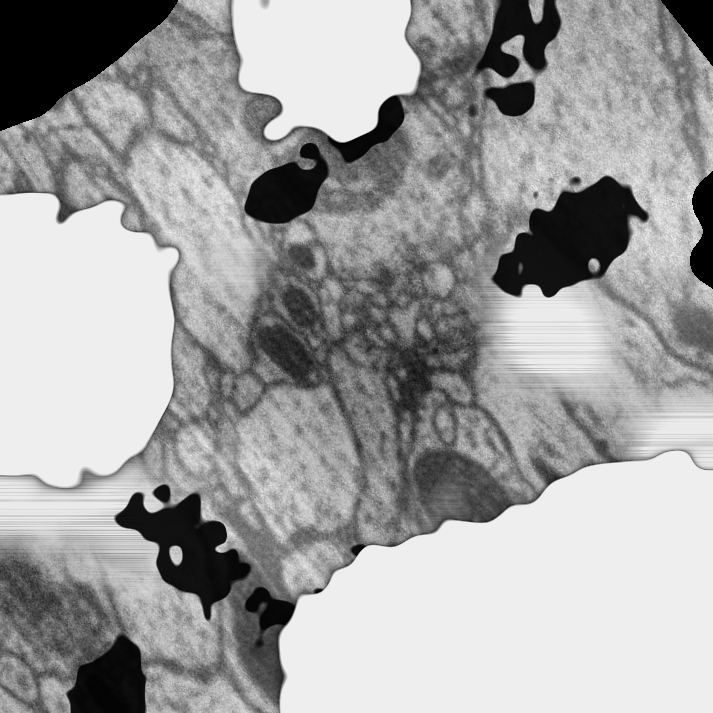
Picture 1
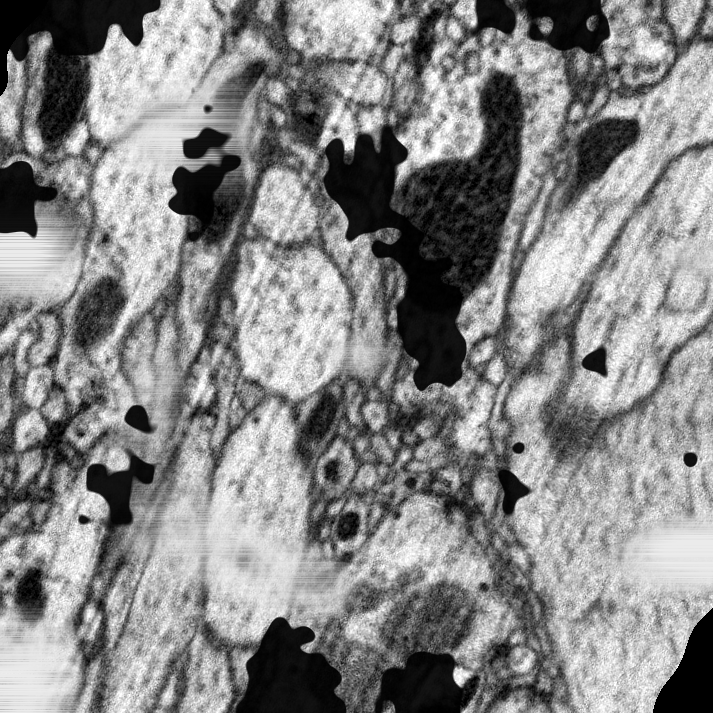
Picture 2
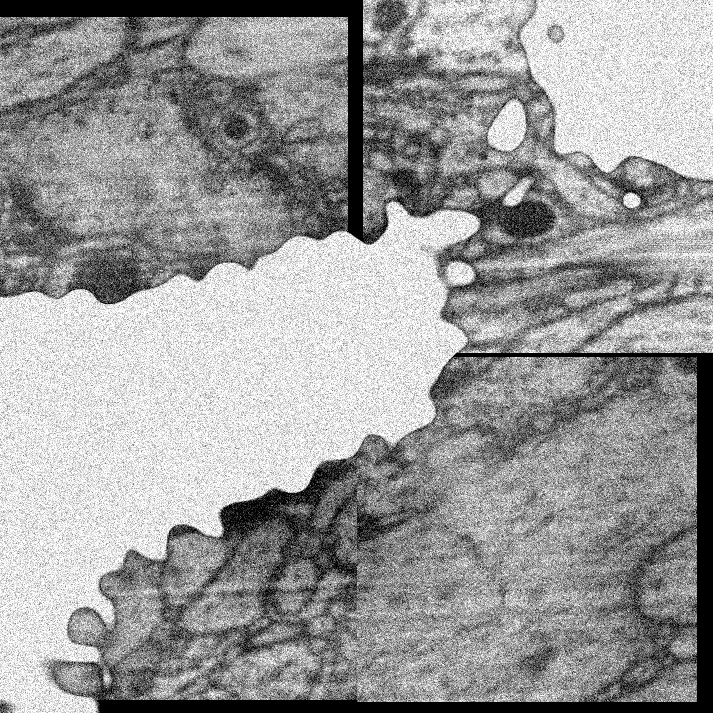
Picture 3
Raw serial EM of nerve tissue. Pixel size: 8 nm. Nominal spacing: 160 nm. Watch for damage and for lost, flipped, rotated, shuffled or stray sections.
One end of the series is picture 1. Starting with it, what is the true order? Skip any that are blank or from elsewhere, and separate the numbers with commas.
1, 2, 3

